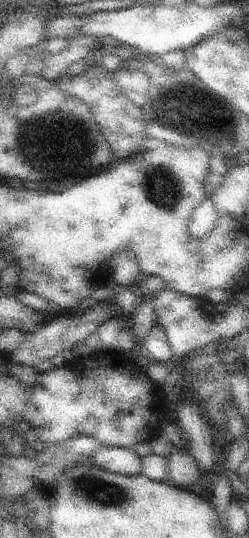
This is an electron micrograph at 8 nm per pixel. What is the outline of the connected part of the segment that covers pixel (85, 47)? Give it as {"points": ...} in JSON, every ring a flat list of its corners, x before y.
{"points":[[83,35,83,37,77,37,77,39,71,39,69,41,69,47,61,53,55,53,55,55,49,55,45,57,45,67,43,67,43,73,41,77,45,79,59,79,59,75,65,73,65,69,73,63,77,63,79,59,87,61,89,55,101,47,101,39,95,39,95,37,89,37,89,35]]}

